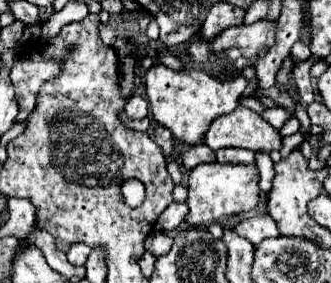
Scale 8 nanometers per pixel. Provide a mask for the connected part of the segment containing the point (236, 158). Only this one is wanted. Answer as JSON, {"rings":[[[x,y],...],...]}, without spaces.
{"rings":[[[219,149],[217,153],[219,163],[233,163],[233,165],[253,165],[255,153],[247,149]]]}

